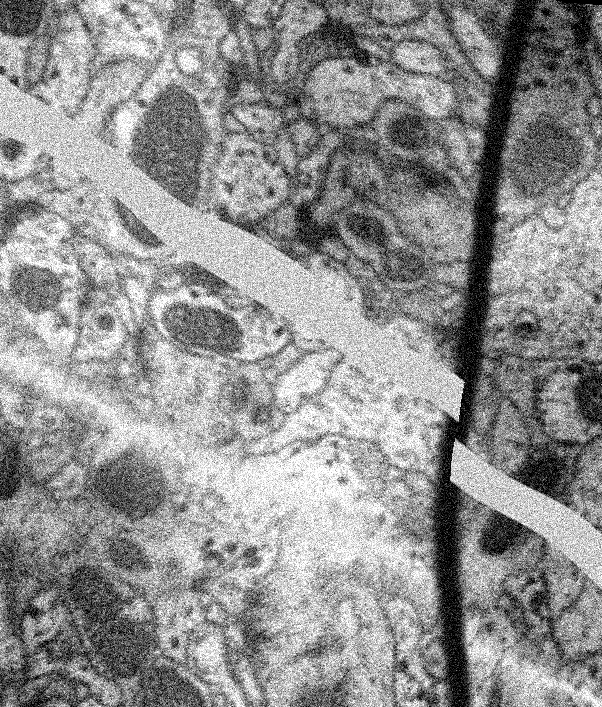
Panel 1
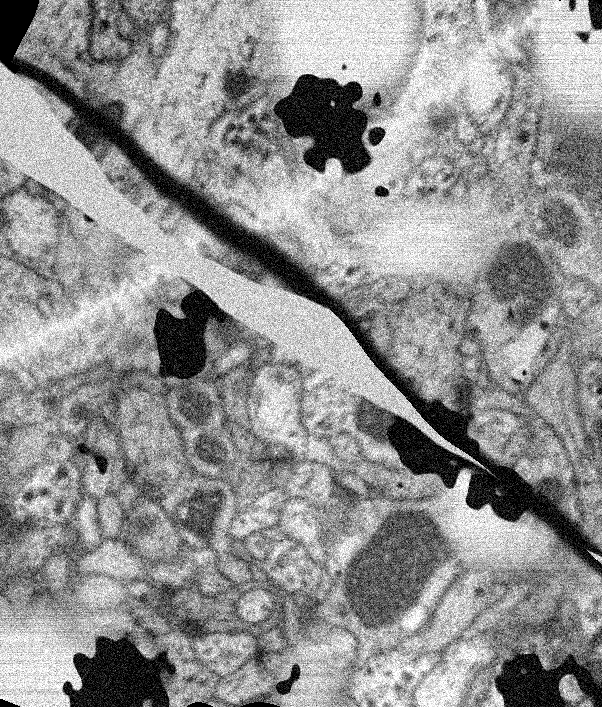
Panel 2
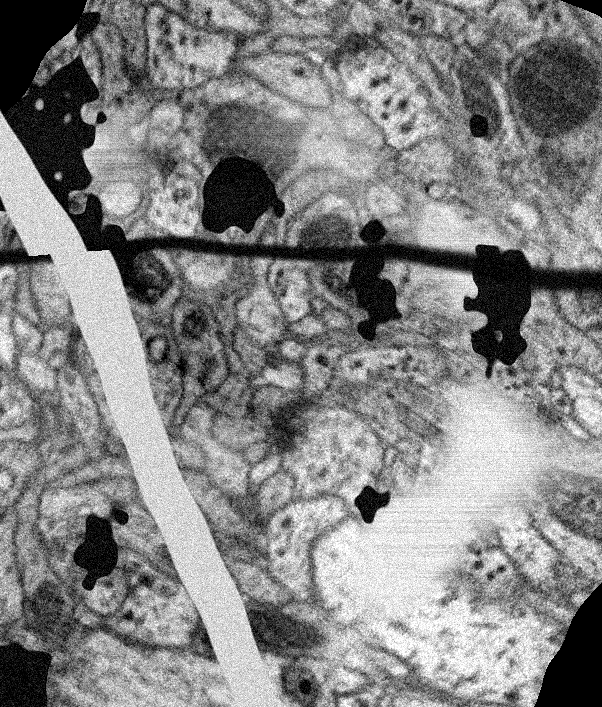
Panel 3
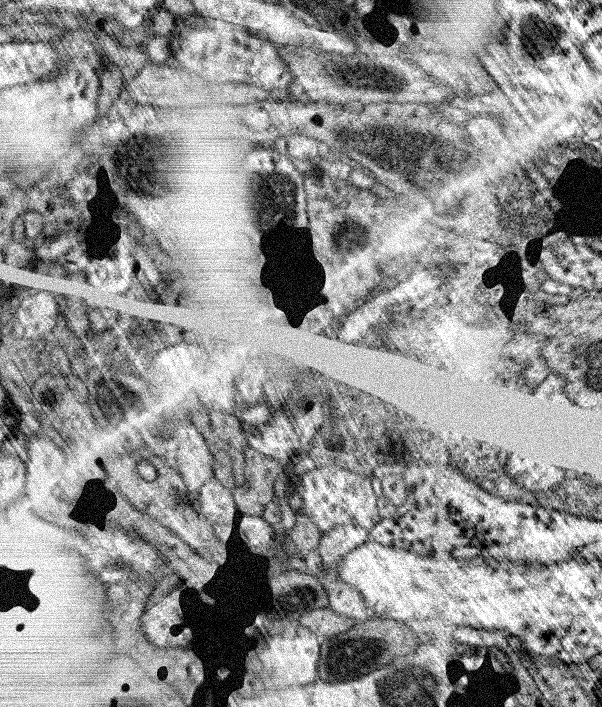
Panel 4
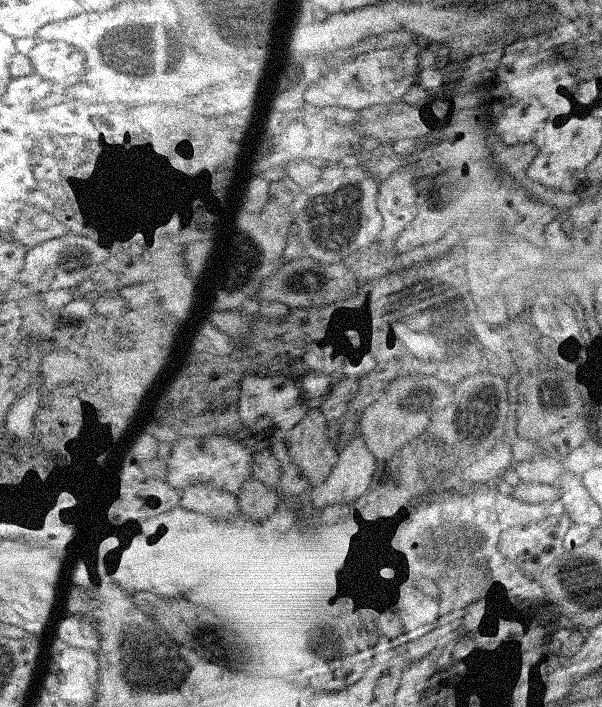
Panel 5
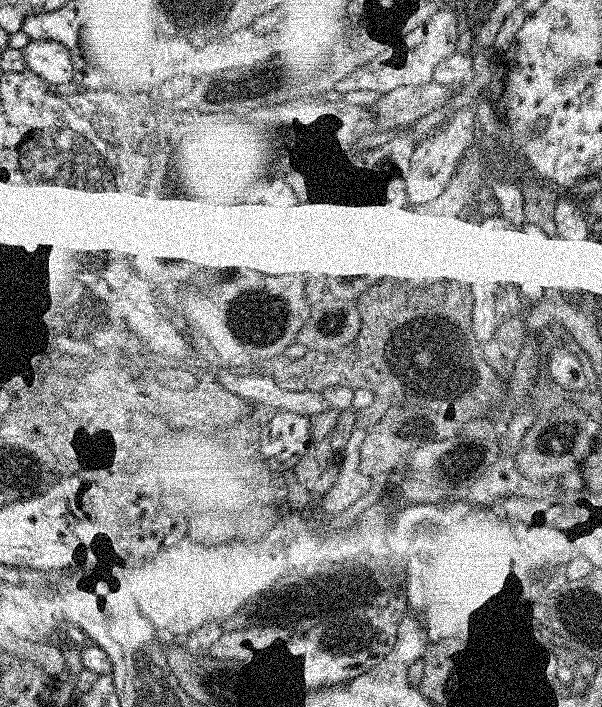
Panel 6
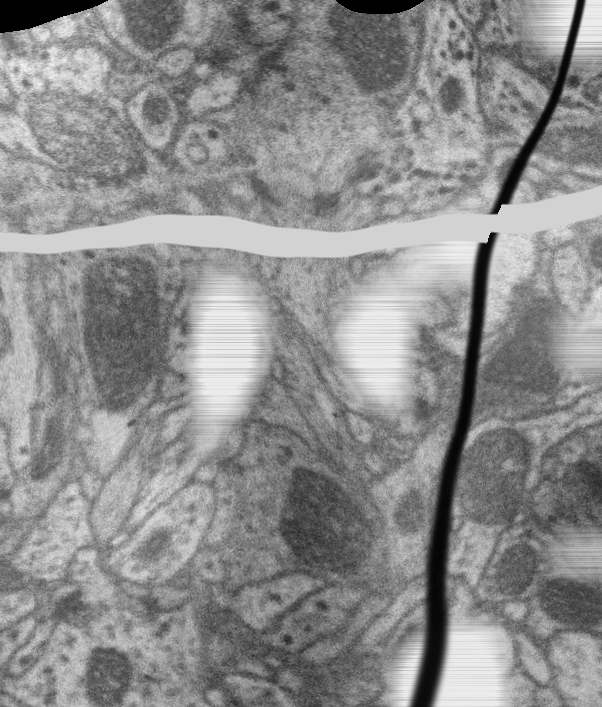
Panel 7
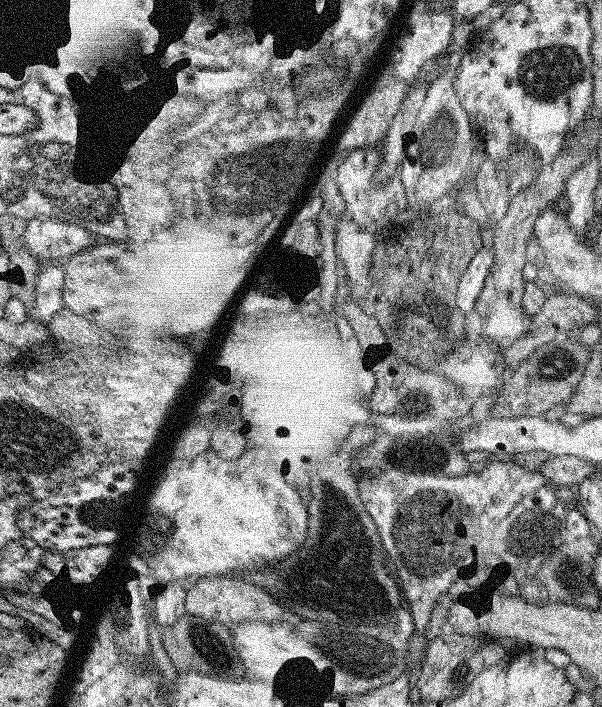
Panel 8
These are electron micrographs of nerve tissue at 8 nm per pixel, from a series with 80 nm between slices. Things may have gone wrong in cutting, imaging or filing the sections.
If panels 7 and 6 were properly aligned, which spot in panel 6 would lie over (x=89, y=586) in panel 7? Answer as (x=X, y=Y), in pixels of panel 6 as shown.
(x=475, y=72)

